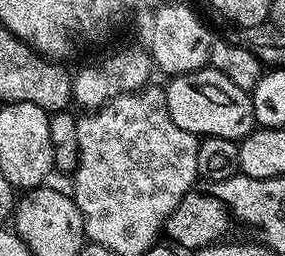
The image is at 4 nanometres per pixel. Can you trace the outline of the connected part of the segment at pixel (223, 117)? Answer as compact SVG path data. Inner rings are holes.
M203 68L173 75L167 82L170 83L164 86L166 110L175 124L184 128L184 132L192 132L202 138L241 140L256 129L249 93L236 88L236 84L232 84L224 72Z

